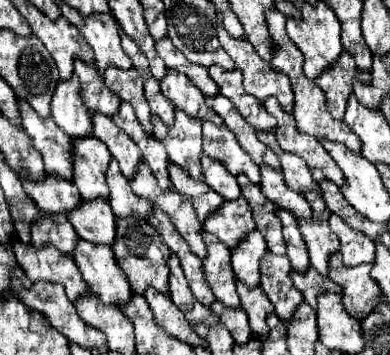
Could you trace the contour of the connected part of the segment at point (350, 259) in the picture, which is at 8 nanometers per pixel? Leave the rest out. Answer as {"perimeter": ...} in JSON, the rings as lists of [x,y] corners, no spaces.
{"perimeter":[[[338,215],[330,217],[330,229],[340,239],[340,253],[344,257],[344,265],[356,267],[356,265],[362,265],[362,263],[372,263],[374,241],[370,237],[348,227],[348,223]]]}

